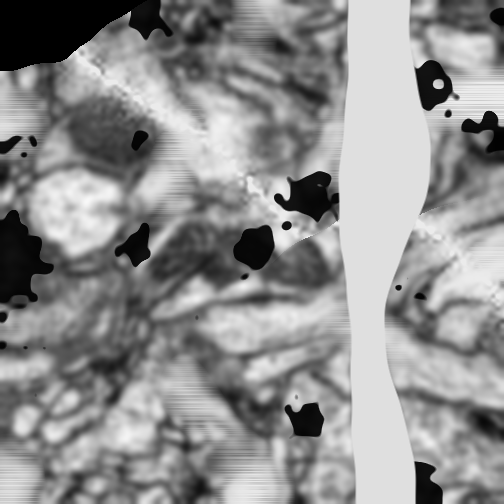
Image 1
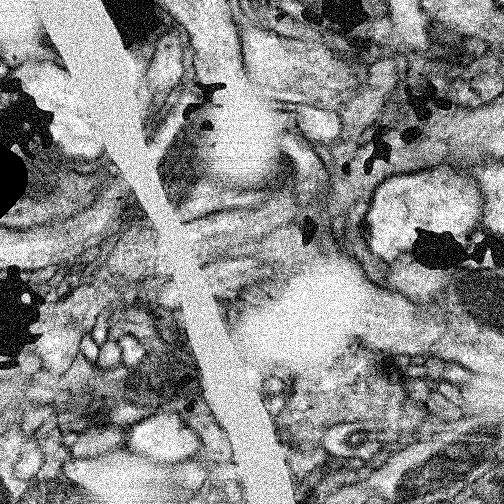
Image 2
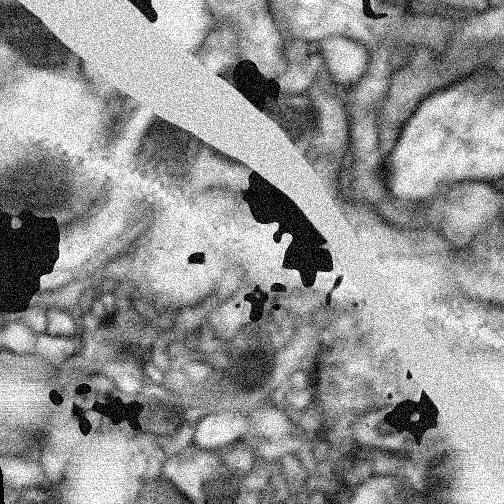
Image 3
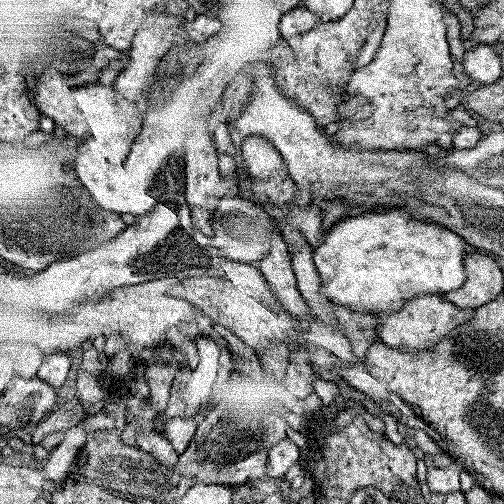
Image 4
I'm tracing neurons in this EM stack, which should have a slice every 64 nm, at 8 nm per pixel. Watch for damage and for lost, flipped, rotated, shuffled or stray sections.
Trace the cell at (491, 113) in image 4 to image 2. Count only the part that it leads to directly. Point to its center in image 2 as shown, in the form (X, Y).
(469, 11)

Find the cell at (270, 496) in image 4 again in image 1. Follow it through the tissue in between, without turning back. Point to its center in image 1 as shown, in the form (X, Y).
(161, 381)

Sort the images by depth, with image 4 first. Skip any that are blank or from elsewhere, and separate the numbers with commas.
4, 3, 2, 1

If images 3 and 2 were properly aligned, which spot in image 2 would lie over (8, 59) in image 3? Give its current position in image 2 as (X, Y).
(35, 56)

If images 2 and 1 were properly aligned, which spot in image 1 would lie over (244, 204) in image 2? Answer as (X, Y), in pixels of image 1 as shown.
(293, 296)

